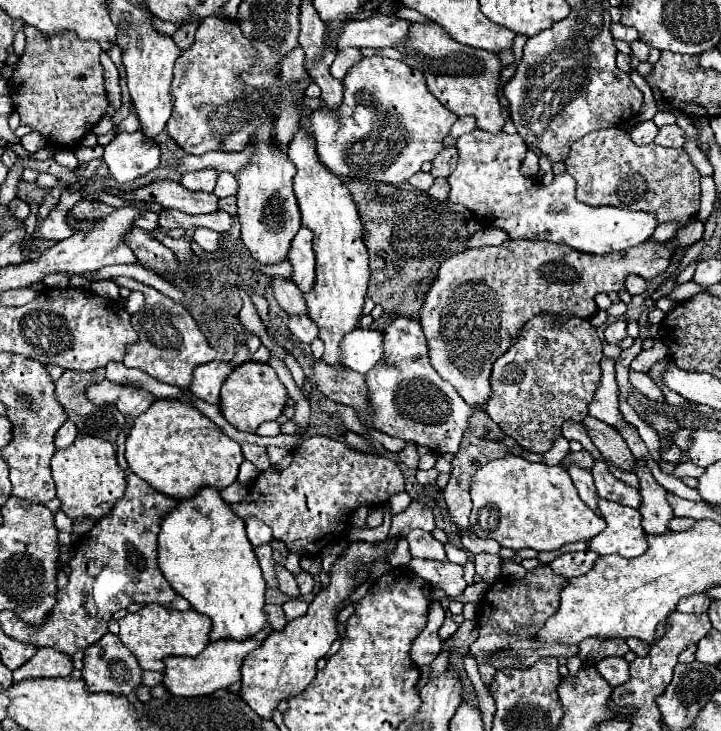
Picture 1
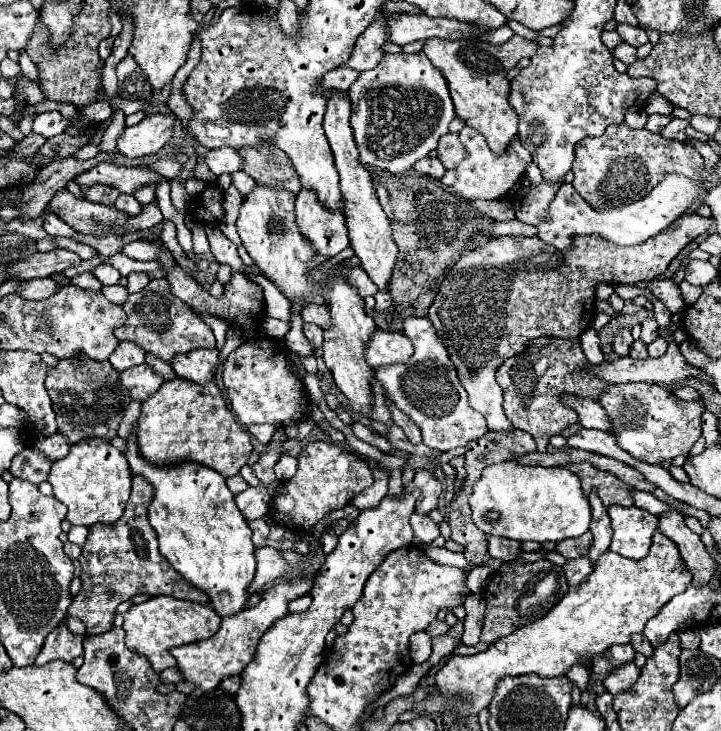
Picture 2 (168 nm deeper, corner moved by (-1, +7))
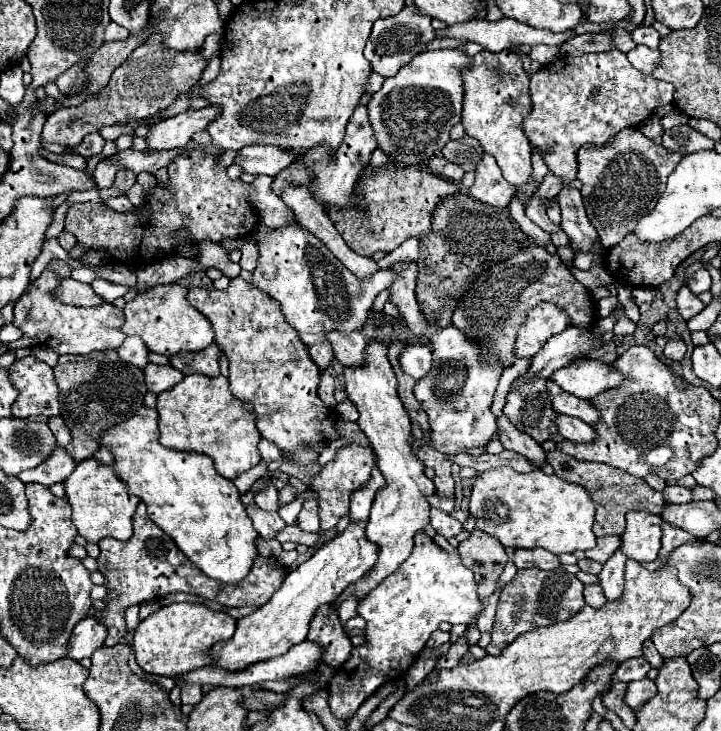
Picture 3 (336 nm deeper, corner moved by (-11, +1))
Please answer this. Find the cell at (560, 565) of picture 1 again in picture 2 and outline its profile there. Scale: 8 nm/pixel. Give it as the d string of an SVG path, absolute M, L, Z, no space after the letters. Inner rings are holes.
M581 556L581 558L573 558L573 560L567 560L565 566L563 566L563 572L565 572L565 578L567 582L573 586L573 584L579 584L585 580L585 576L589 576L593 570L591 566L591 560L587 556Z

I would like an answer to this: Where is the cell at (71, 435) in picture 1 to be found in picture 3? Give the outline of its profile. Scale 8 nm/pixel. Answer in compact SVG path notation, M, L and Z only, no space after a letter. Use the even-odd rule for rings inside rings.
M55 446L51 456L43 464L39 464L37 468L21 472L19 478L23 478L25 484L43 484L49 488L57 482L63 482L73 470L75 470L73 458L65 452L65 448Z

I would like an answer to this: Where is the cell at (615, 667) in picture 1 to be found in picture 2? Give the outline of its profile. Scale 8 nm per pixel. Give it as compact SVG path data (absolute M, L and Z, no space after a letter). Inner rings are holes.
M629 662L629 664L621 664L613 672L609 672L609 676L603 680L603 684L611 694L617 694L617 692L623 692L625 688L629 688L637 678L639 678L639 668L633 662Z

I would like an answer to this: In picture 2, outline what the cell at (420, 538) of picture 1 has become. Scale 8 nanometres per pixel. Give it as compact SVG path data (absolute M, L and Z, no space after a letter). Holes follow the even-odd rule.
M413 514L413 516L411 516L411 528L413 528L415 538L417 538L419 542L431 544L435 538L439 538L439 526L437 526L429 516Z

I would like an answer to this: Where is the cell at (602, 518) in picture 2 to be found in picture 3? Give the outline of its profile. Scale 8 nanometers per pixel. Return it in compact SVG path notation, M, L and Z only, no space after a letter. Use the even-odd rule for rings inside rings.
M617 550L603 566L601 574L599 574L599 580L601 580L601 588L607 596L607 600L613 600L617 602L623 594L623 584L625 584L625 560L627 556Z

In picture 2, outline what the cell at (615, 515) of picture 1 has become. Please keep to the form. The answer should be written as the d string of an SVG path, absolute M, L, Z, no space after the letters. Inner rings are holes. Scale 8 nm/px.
M609 506L613 540L611 550L627 558L643 558L651 548L651 536L657 530L657 516L635 506Z

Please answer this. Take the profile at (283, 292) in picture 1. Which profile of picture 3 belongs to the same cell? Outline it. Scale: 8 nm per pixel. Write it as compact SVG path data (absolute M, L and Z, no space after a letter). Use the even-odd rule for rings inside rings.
M333 330L333 332L327 332L327 340L331 342L337 360L345 368L357 368L357 366L365 364L365 346L367 346L367 340L363 338L361 332L341 334L341 332Z

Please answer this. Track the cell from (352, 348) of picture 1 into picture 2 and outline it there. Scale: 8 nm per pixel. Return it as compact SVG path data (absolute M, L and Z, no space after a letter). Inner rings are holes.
M375 330L365 348L365 360L371 368L407 362L411 354L413 354L411 342L405 340L401 332L389 330Z

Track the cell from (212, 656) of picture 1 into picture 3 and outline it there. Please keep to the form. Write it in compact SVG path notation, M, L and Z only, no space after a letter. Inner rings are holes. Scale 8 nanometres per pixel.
M351 522L341 534L325 542L307 562L289 572L283 586L271 596L267 604L237 620L233 638L227 642L217 642L209 652L215 658L215 666L225 670L243 670L255 662L281 656L293 644L303 642L309 632L309 622L319 606L333 604L349 584L357 582L373 568L379 550L375 550L373 542L367 542L367 536L363 534L365 526L367 522Z

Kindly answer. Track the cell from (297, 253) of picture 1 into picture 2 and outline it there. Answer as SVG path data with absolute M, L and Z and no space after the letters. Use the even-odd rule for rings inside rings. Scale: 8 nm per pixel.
M301 190L295 202L297 226L301 234L313 244L317 256L333 258L349 246L345 218L337 212L327 212L311 190Z

